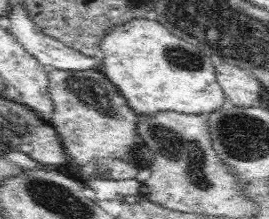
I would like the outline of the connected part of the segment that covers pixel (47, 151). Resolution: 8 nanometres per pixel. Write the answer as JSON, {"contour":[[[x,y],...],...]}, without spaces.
{"contour":[[[49,123],[45,127],[37,129],[35,141],[33,141],[33,151],[29,153],[29,156],[45,166],[48,166],[47,163],[63,165],[69,161],[58,131],[53,126],[49,127]]]}

